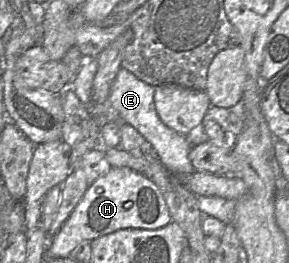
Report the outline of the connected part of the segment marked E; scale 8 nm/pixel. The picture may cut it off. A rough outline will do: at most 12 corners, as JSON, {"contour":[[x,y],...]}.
{"contour":[[121,67],[102,119],[134,127],[170,173],[196,171],[192,146],[160,119],[156,88]]}

